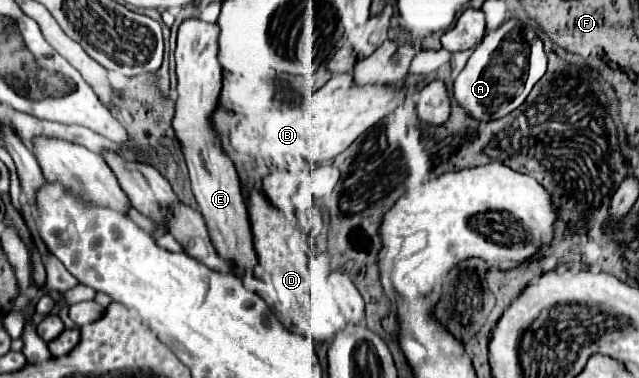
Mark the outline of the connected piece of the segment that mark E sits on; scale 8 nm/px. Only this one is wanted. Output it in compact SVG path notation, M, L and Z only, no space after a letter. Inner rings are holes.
M199 16L183 20L177 36L177 108L173 128L183 146L191 188L197 198L199 210L209 224L209 234L213 236L213 244L221 256L229 256L229 260L237 260L237 264L257 264L257 256L251 244L251 224L247 204L241 196L239 178L231 160L223 154L215 130L211 128L211 112L217 106L217 98L221 92L221 66L219 66L219 26L217 22L209 24Z

